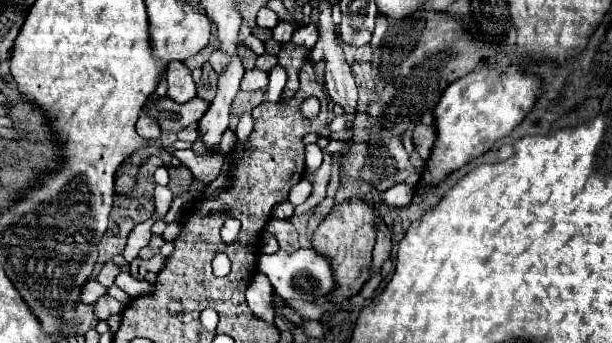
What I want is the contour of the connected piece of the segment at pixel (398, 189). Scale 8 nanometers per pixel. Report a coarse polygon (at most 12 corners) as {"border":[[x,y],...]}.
{"border":[[399,183],[383,193],[381,201],[389,207],[411,203],[415,185]]}

